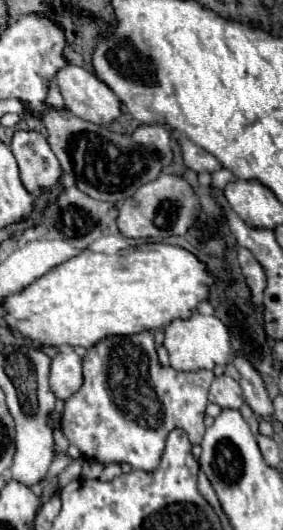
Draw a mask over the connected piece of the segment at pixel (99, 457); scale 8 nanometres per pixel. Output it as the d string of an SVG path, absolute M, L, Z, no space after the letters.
M144 331L144 333L136 333L136 335L128 335L128 337L106 337L102 339L100 343L96 343L94 347L88 349L88 353L84 355L82 359L82 367L84 367L84 383L80 387L78 393L74 393L70 399L64 401L64 411L62 411L62 433L68 437L68 441L72 445L76 445L80 449L80 453L86 457L86 459L94 459L98 463L128 463L132 469L142 469L142 471L154 471L160 463L160 457L162 457L162 451L164 451L164 441L166 441L166 435L174 429L174 427L180 427L188 433L190 437L190 443L200 443L202 437L204 437L204 411L206 411L206 405L208 405L208 389L214 381L214 373L212 371L204 371L200 369L198 373L178 373L176 369L172 367L164 367L160 365L158 361L158 355L156 355L156 345L154 345L154 335L152 331Z

